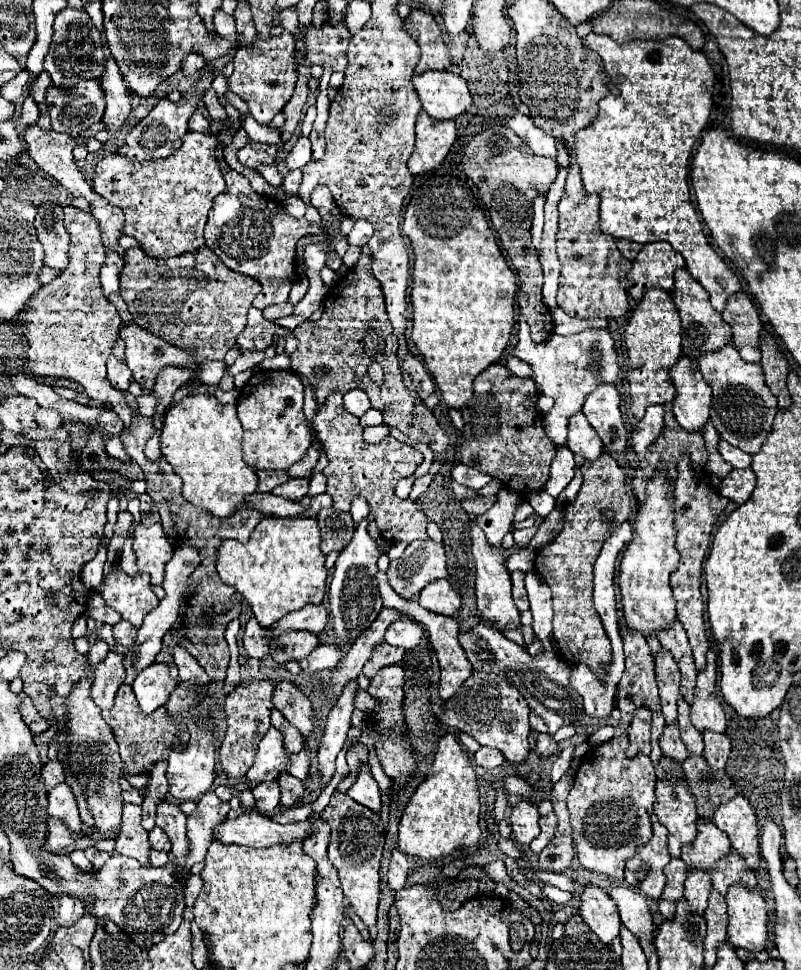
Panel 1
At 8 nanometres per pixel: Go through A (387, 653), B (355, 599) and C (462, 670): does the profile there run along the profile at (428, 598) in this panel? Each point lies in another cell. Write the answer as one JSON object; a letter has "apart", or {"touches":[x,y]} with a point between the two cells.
{"A":"apart","B":"apart","C":{"touches":[433,611]}}

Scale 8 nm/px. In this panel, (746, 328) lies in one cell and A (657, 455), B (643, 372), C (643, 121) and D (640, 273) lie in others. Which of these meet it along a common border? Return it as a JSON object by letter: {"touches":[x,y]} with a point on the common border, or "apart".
{"A":"apart","B":"apart","C":{"touches":[729,297]},"D":"apart"}

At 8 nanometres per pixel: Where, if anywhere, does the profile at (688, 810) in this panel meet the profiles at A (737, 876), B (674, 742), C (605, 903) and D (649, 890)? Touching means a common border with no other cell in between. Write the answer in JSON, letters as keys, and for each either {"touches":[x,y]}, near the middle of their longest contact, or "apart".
{"A":"apart","B":{"touches":[671,757]},"C":"apart","D":{"touches":[666,837]}}

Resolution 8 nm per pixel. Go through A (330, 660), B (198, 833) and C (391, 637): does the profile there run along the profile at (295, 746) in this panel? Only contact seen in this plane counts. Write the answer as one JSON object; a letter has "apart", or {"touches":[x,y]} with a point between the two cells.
{"A":"apart","B":"apart","C":"apart"}

